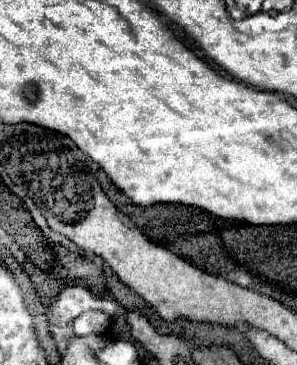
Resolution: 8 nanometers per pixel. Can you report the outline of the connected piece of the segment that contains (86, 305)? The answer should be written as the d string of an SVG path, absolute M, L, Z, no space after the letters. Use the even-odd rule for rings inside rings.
M67 287L63 289L45 309L47 321L51 327L63 327L69 325L77 315L81 315L87 309L101 309L109 315L121 315L125 317L125 309L117 301L107 301L95 297L91 291L83 287Z

